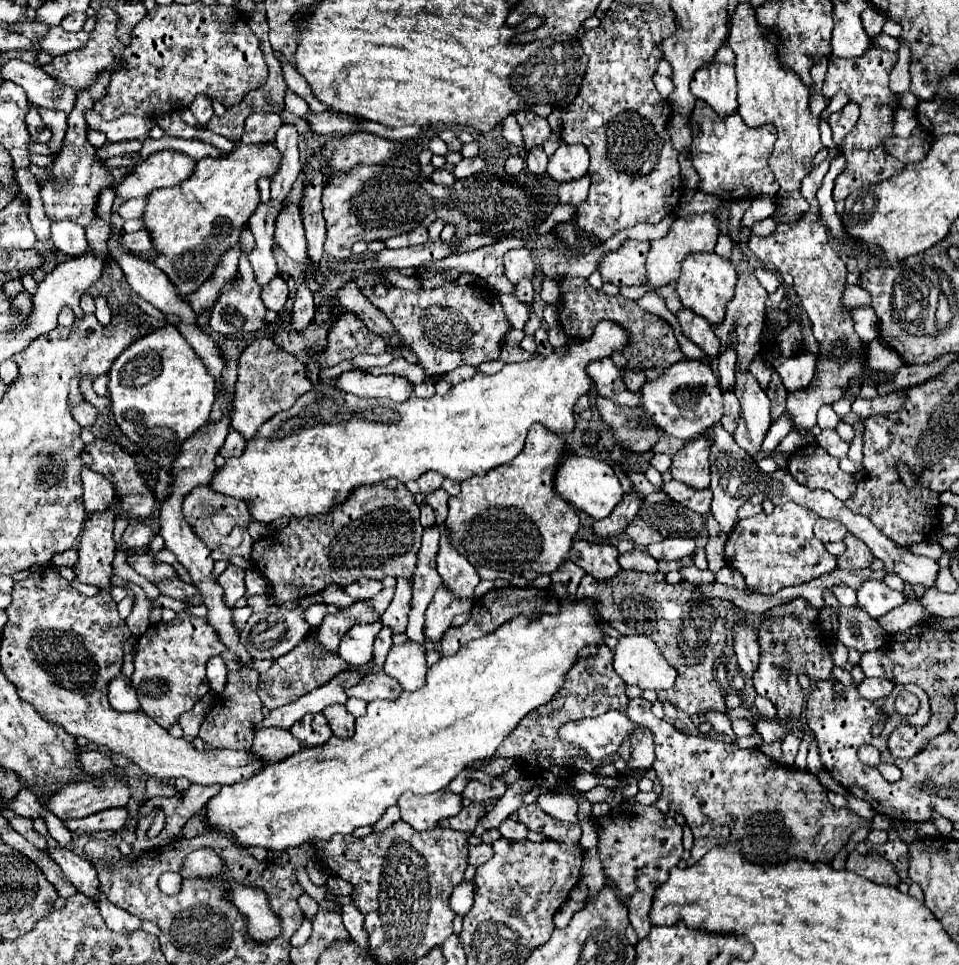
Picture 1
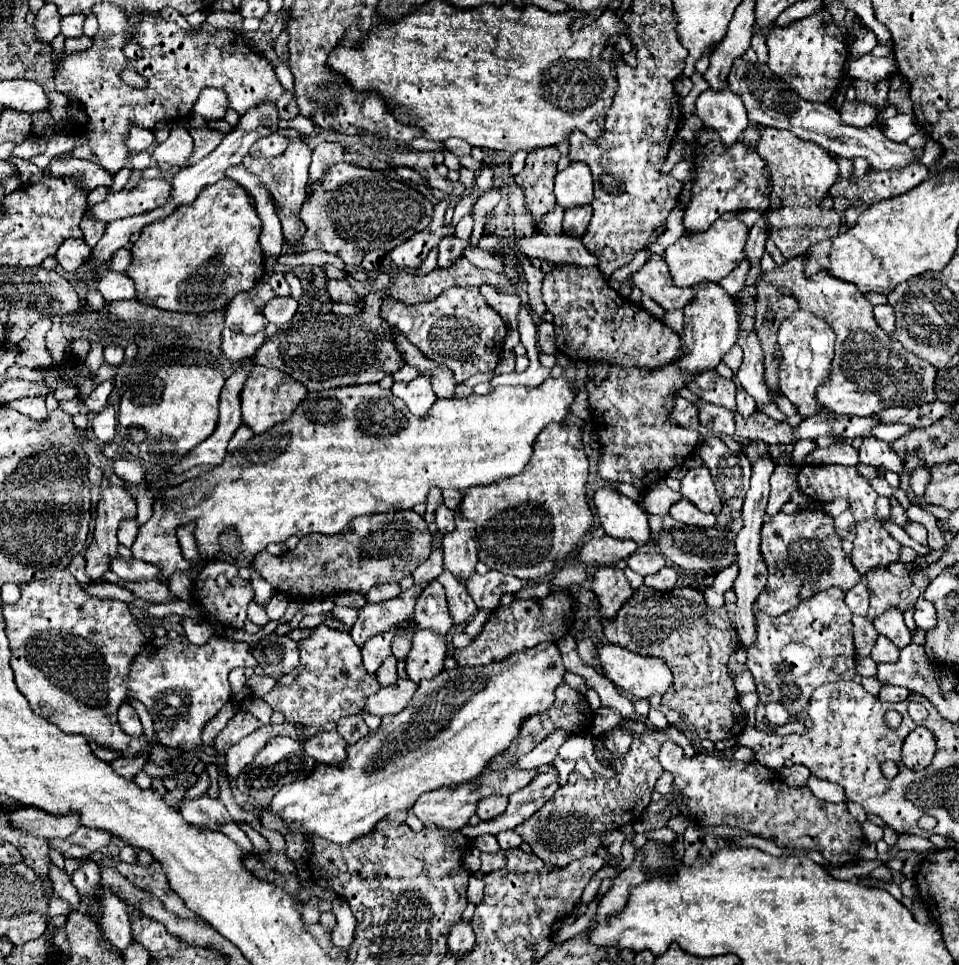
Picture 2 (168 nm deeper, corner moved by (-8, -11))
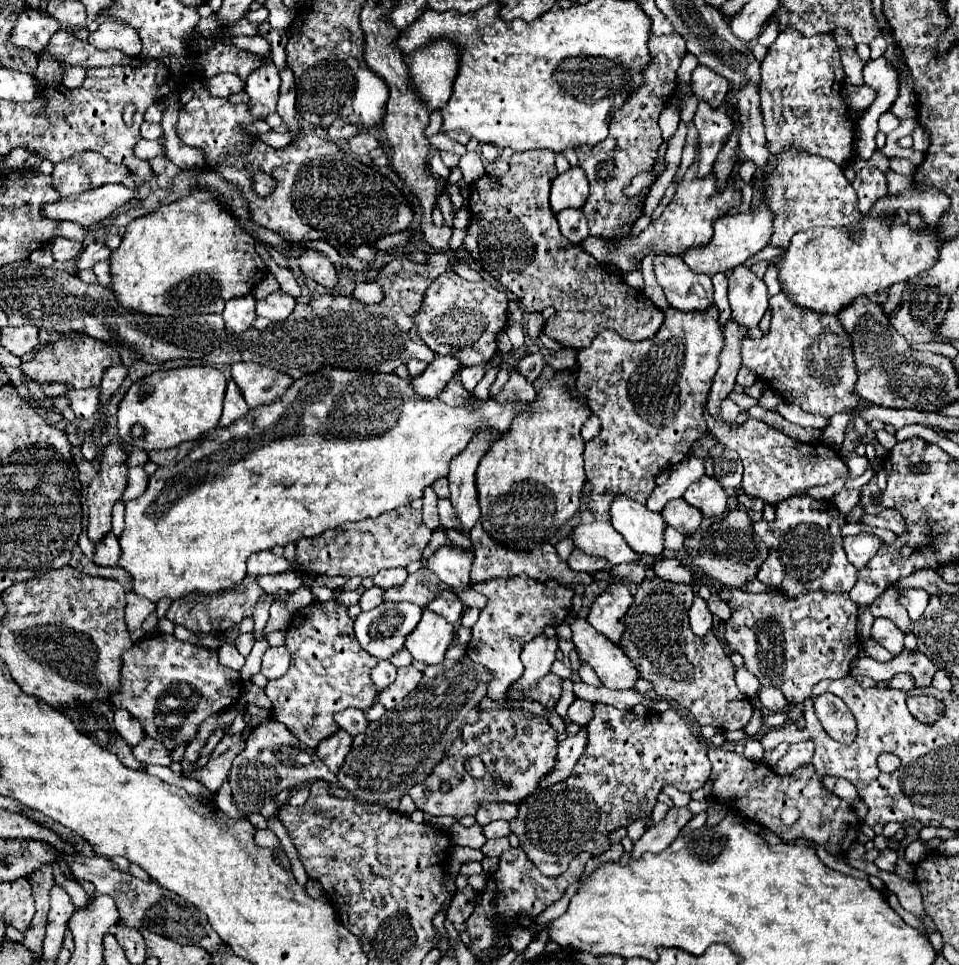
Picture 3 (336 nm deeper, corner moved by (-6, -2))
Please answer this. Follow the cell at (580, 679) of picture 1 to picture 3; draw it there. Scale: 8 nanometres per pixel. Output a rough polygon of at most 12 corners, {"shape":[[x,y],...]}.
{"shape":[[554,673],[538,679],[524,697],[540,701],[552,711],[560,699],[562,679]]}

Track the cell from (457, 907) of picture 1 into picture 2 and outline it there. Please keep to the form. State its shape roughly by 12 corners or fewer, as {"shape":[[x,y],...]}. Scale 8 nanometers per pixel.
{"shape":[[470,876],[468,902],[484,900],[484,882]]}

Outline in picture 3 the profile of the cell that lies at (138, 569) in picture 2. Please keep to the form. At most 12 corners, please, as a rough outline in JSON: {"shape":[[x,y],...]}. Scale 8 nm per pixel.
{"shape":[[114,533],[96,545],[94,563],[114,567],[120,543]]}

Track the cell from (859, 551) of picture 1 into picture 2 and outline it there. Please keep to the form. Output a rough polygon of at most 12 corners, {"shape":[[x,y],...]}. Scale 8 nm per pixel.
{"shape":[[872,568],[864,578],[870,620],[890,606],[906,610],[920,596],[908,576]]}

